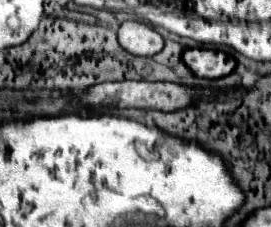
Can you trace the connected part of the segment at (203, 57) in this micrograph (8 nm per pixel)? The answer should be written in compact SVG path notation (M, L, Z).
M187 48L183 50L181 60L191 68L191 72L197 78L207 78L207 80L229 76L235 68L233 56L217 50L205 50L205 48Z

